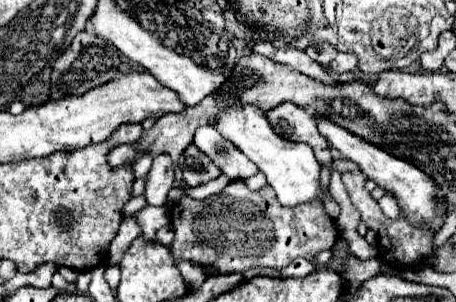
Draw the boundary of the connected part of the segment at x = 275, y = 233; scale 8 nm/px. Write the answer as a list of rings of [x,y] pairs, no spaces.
[[[232,181],[226,185],[222,195],[212,195],[204,201],[196,201],[192,197],[180,199],[172,209],[170,209],[170,223],[174,229],[174,241],[170,245],[174,261],[186,259],[192,261],[208,271],[216,271],[220,275],[234,273],[234,271],[246,271],[250,267],[266,265],[266,267],[276,267],[282,269],[286,267],[292,259],[304,257],[312,259],[320,251],[330,249],[334,241],[338,239],[338,227],[336,223],[328,217],[322,205],[298,205],[298,207],[282,207],[276,201],[276,195],[272,193],[270,185],[262,187],[260,191],[248,191],[244,181]]]

